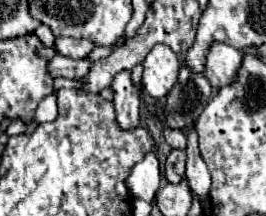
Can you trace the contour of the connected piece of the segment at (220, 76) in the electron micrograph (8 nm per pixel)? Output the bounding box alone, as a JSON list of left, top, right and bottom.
[206,43,242,91]

